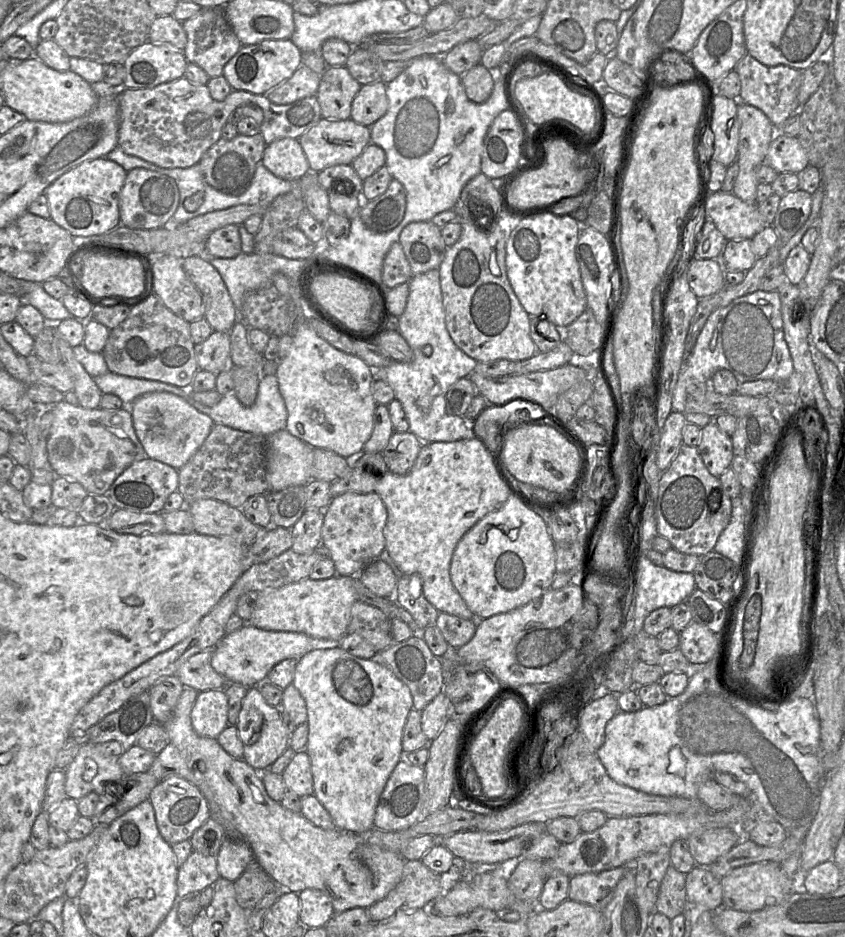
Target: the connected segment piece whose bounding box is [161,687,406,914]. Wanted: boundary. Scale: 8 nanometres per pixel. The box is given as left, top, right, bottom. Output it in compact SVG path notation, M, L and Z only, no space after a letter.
M184 687L174 715L164 726L169 741L174 745L187 763L204 761L204 778L211 788L216 802L232 816L232 823L243 840L250 846L256 862L284 890L300 893L306 889L324 892L331 900L334 913L352 908L369 908L385 898L400 882L406 860L400 853L384 850L377 845L367 843L359 834L338 829L325 830L313 825L301 813L287 810L267 794L260 772L253 769L242 759L231 757L217 739L198 736L191 722L191 712L199 691Z

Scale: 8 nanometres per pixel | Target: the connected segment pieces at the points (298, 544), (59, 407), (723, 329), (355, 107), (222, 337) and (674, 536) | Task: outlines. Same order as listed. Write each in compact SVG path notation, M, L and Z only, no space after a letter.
M323 509L305 510L291 528L292 547L298 554L310 554L321 546L321 531L324 521Z
M62 400L47 409L53 414L46 439L49 464L56 476L80 483L88 494L106 495L126 468L148 458L136 436L129 407L119 410L86 409Z
M757 290L739 297L727 306L714 311L701 330L692 353L683 362L672 396L672 412L685 412L687 402L686 387L691 380L709 381L720 370L729 370L739 384L756 380L786 380L794 366L789 348L784 338L781 301L777 291Z
M376 81L362 85L352 102L351 119L358 124L371 127L388 111L387 84Z
M213 331L201 344L195 345L198 370L215 374L229 368L230 335L227 332Z
M682 444L669 467L662 472L655 512L658 535L669 540L674 549L697 556L704 556L714 549L721 532L730 521L731 498L724 492L719 478L709 473L697 447Z

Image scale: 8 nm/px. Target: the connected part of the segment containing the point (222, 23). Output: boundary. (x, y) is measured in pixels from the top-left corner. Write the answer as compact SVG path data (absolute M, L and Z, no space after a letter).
M224 7L202 8L182 25L187 35L187 44L183 50L187 61L201 67L210 78L221 76L224 66L243 46L227 21Z

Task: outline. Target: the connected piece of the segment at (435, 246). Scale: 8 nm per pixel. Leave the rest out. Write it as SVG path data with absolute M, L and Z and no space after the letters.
M431 221L409 223L402 230L399 242L413 275L439 269L447 250L441 229Z

